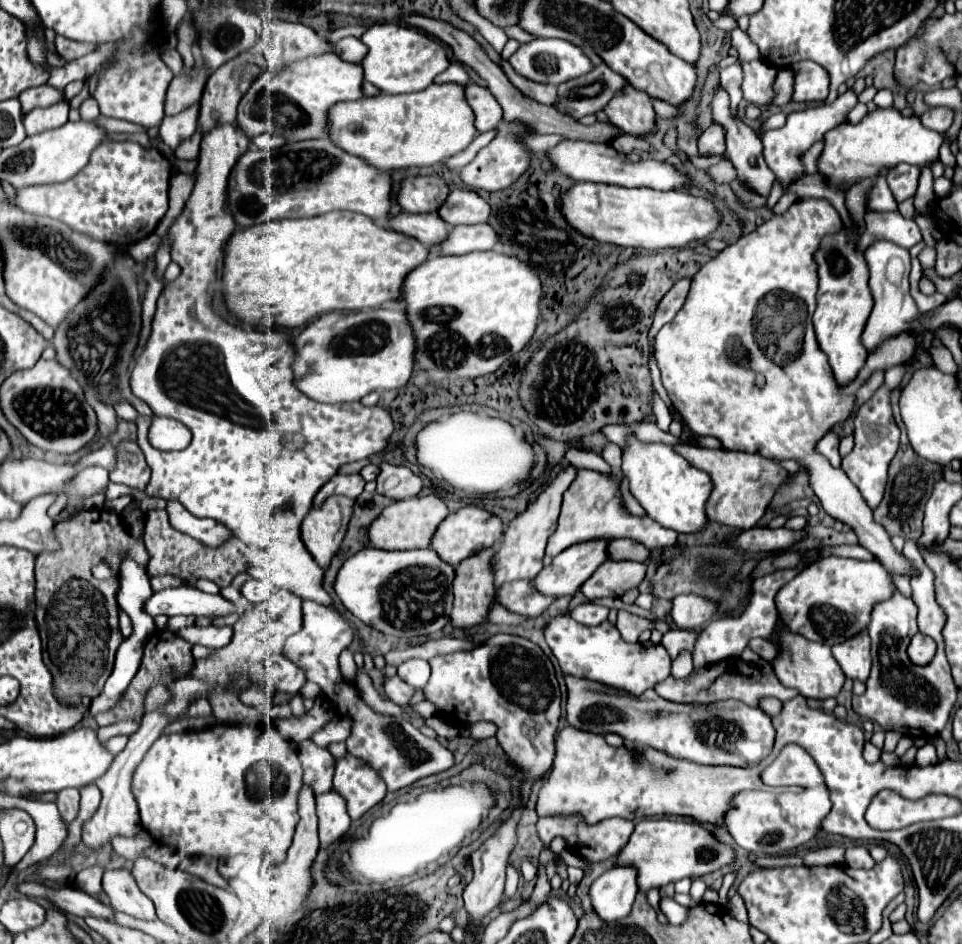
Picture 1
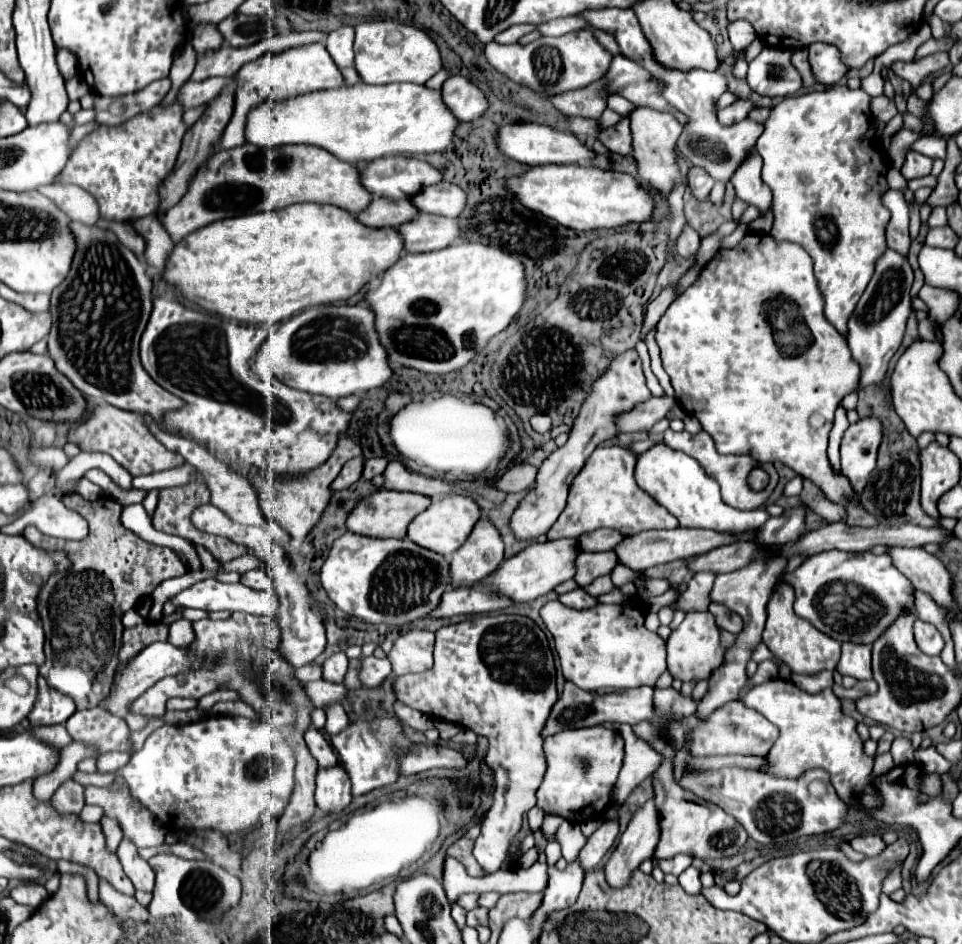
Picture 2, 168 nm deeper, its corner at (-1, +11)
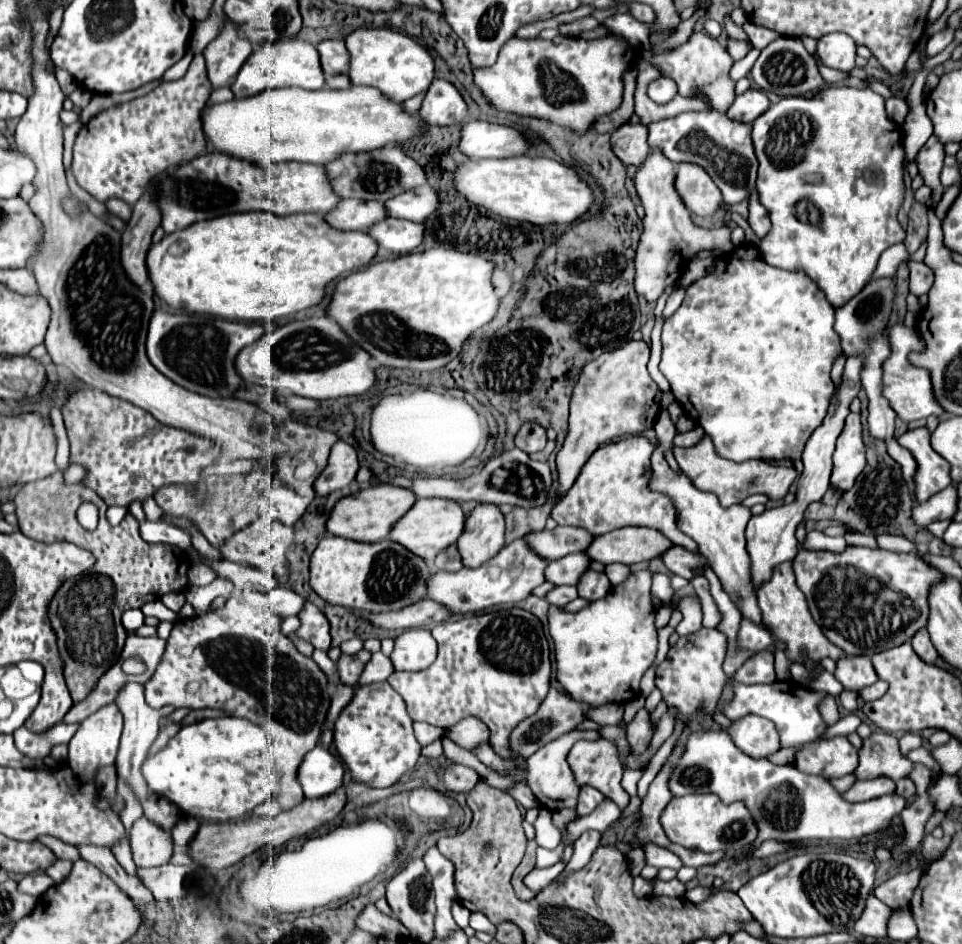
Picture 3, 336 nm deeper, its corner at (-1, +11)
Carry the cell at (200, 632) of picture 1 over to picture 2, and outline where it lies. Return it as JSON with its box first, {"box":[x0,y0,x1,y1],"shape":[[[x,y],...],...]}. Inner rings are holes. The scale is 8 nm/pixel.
{"box":[132,613,318,831],"shape":[[[232,613],[224,621],[212,621],[212,619],[200,619],[192,623],[194,629],[194,641],[184,647],[196,655],[204,655],[206,661],[200,669],[190,669],[176,677],[164,677],[154,687],[144,691],[132,705],[134,713],[158,717],[166,711],[166,701],[172,697],[190,697],[200,699],[212,691],[218,689],[232,689],[240,695],[244,703],[250,703],[252,709],[260,711],[264,721],[274,721],[282,733],[286,733],[286,741],[294,751],[296,757],[296,785],[290,797],[288,807],[284,809],[278,831],[288,831],[294,825],[302,825],[314,815],[316,803],[314,803],[314,779],[318,771],[316,759],[310,755],[304,733],[310,727],[312,711],[316,705],[308,697],[304,683],[296,679],[294,667],[282,657],[280,651],[268,651],[262,647],[262,639],[268,631],[268,617],[256,617],[248,613]],[[266,653],[266,655],[264,655]]]}

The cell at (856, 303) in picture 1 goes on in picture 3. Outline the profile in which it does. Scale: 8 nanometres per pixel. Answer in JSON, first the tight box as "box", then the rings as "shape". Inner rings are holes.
{"box":[752,87,906,307],"shape":[[[824,87],[822,91],[814,93],[812,97],[786,97],[772,105],[766,113],[762,113],[754,123],[752,123],[752,139],[754,139],[754,149],[758,157],[758,193],[762,205],[766,205],[770,219],[772,219],[772,229],[766,237],[760,239],[760,255],[766,263],[780,267],[780,269],[800,269],[806,275],[810,275],[818,287],[826,293],[826,299],[830,301],[832,307],[842,307],[846,305],[856,293],[862,291],[862,287],[870,281],[872,273],[876,271],[880,255],[894,243],[902,243],[906,237],[906,231],[896,219],[896,213],[902,205],[904,197],[904,181],[902,181],[902,159],[904,159],[904,149],[902,149],[902,129],[888,119],[886,107],[884,107],[884,97],[870,91],[870,89],[854,89],[854,87]]]}

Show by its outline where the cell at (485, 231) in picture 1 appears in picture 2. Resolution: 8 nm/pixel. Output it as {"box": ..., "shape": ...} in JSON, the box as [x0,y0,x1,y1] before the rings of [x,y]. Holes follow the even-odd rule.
{"box":[396,213,460,253],"shape":[[[418,213],[414,219],[396,227],[404,241],[404,251],[408,253],[426,253],[444,249],[460,237],[456,219],[434,217],[428,213]]]}

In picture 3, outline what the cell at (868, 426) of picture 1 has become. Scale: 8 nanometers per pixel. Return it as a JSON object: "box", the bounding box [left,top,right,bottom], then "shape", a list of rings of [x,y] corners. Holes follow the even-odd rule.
{"box":[832,413,866,491],"shape":[[[850,413],[846,417],[846,425],[836,443],[834,453],[834,469],[832,469],[832,485],[838,485],[842,491],[854,487],[858,473],[866,467],[866,445],[862,439],[862,423],[860,415]]]}

